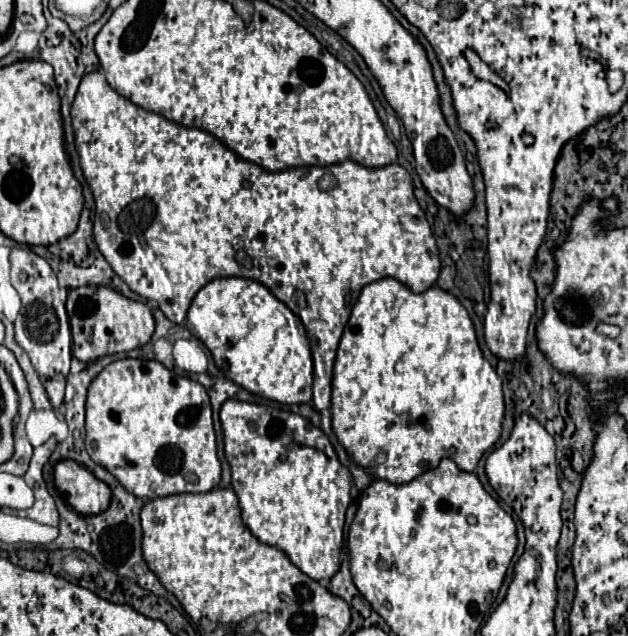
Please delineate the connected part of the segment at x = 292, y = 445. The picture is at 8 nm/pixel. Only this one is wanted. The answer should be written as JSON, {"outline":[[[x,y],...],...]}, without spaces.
{"outline":[[[227,399],[221,407],[221,425],[223,425],[223,435],[225,435],[225,457],[227,457],[227,463],[231,467],[231,487],[233,491],[237,493],[237,499],[239,499],[239,507],[241,507],[241,513],[243,513],[243,521],[245,525],[251,529],[251,533],[267,543],[267,545],[273,545],[277,549],[281,549],[293,565],[297,565],[303,573],[307,573],[311,579],[315,581],[321,581],[321,579],[331,579],[337,569],[339,569],[339,551],[341,551],[341,541],[343,541],[343,525],[345,525],[345,511],[351,503],[351,473],[347,467],[341,465],[331,441],[327,439],[327,435],[311,425],[307,419],[303,419],[301,415],[297,413],[291,413],[291,411],[283,411],[283,409],[275,409],[275,407],[267,407],[267,405],[255,405],[255,403],[247,403],[247,401],[237,401],[237,399]]]}

